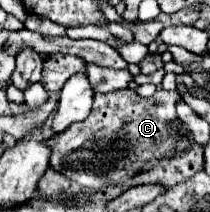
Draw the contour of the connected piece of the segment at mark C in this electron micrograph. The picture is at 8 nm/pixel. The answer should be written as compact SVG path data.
M122 89L122 91L112 91L112 93L94 93L94 105L90 115L68 127L64 133L54 135L48 139L48 147L52 149L50 155L50 167L70 181L76 181L80 187L90 187L90 189L100 189L112 183L124 183L138 175L138 171L144 167L146 161L150 159L164 159L168 157L170 151L174 151L178 139L182 137L178 133L176 125L176 101L180 99L178 91L164 91L158 89L152 99L140 99L136 91L132 89Z

